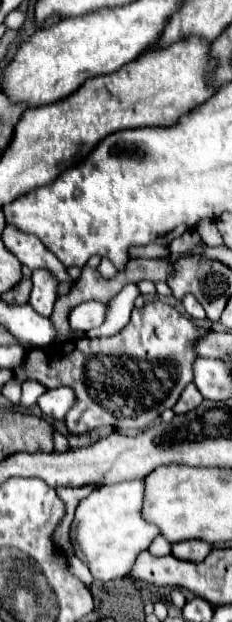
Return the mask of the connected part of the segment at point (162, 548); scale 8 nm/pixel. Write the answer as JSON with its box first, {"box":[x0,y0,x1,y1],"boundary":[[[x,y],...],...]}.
{"box":[149,536,171,556],"boundary":[[[157,536],[157,538],[153,540],[153,544],[149,546],[149,552],[151,552],[153,556],[165,556],[165,554],[171,554],[171,544],[165,542],[163,536]]]}

